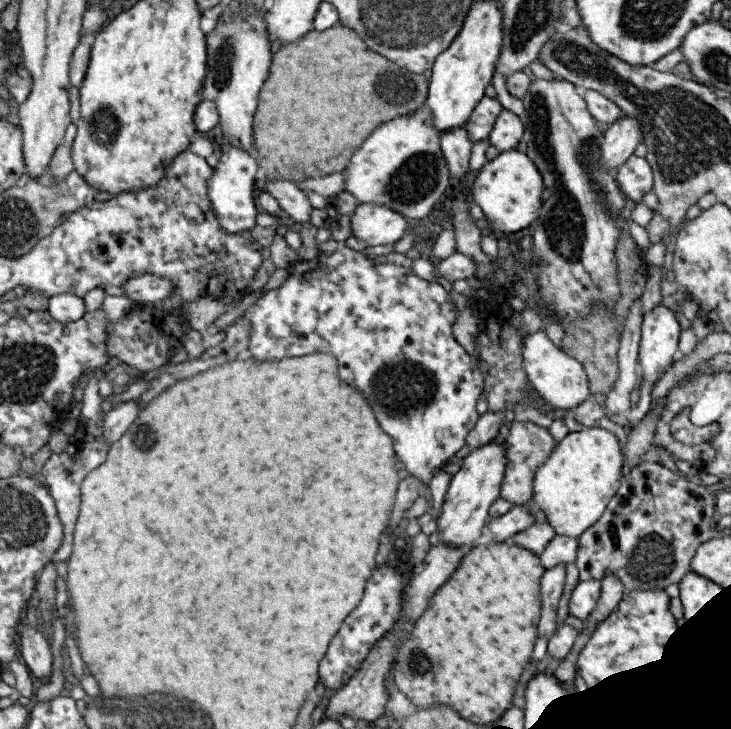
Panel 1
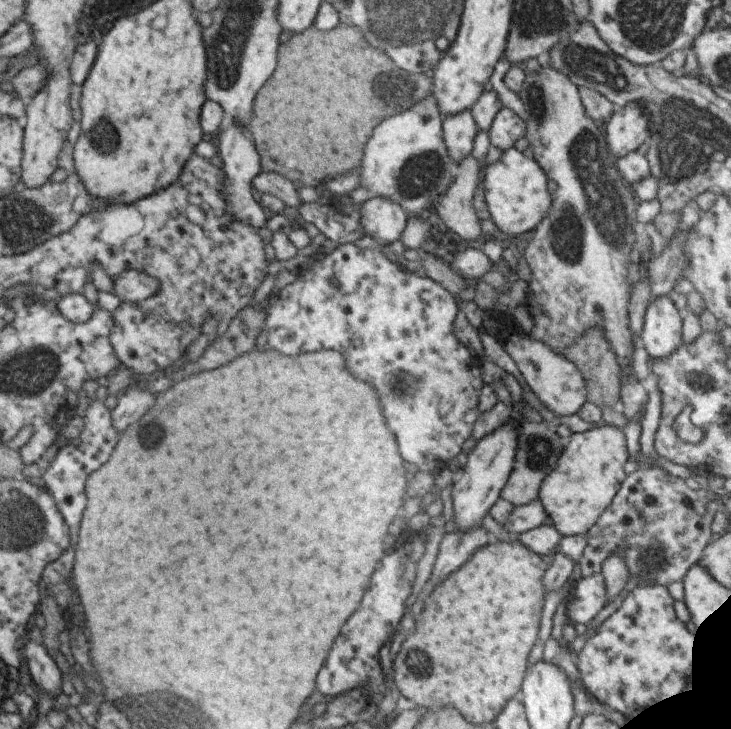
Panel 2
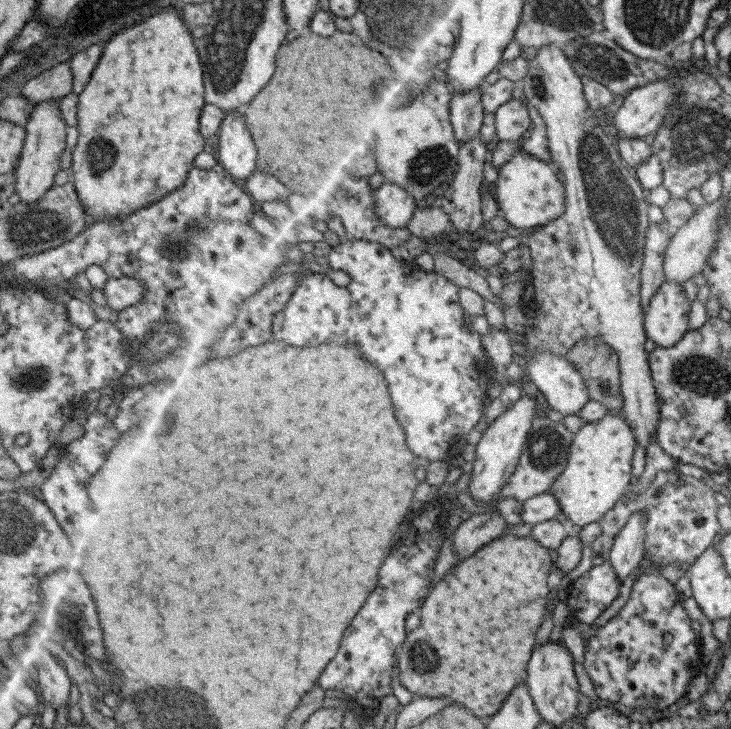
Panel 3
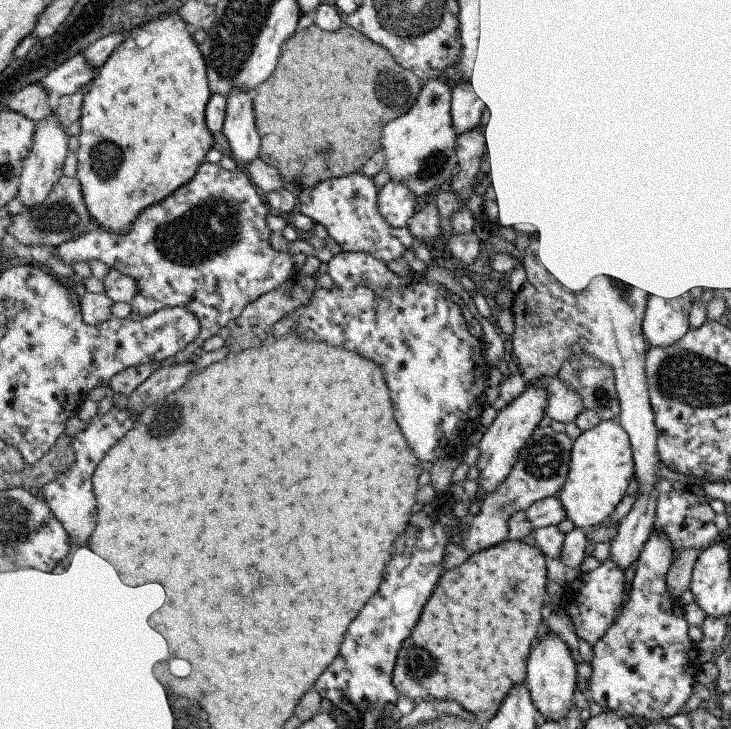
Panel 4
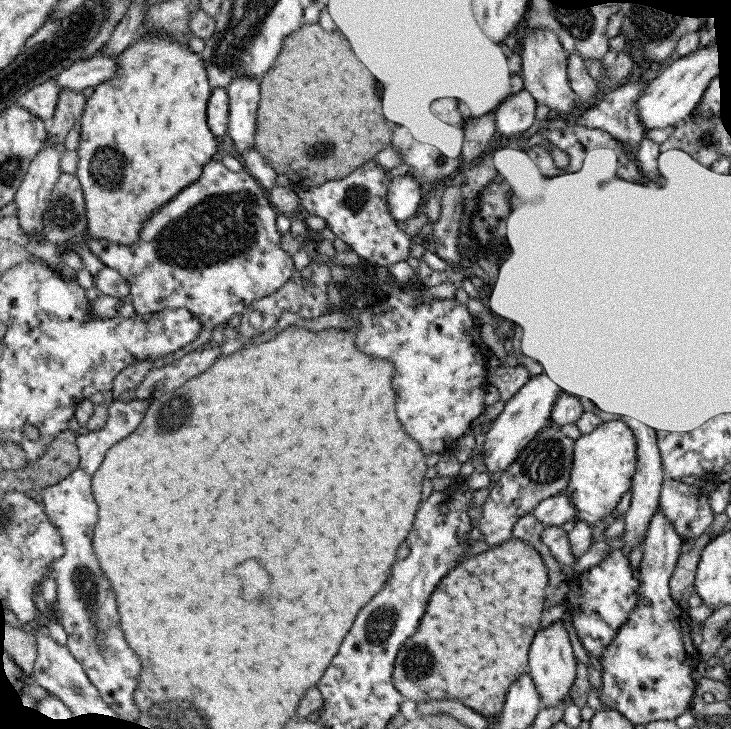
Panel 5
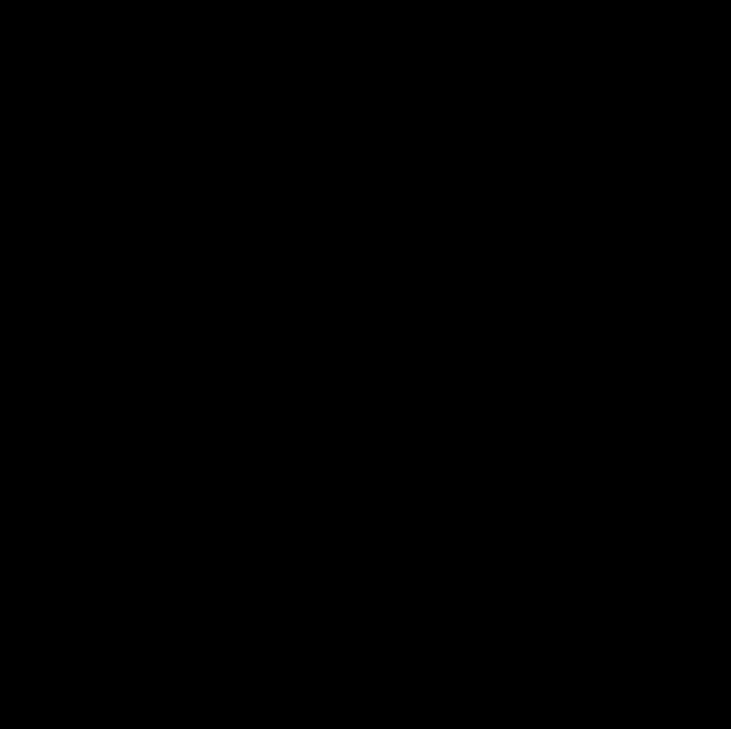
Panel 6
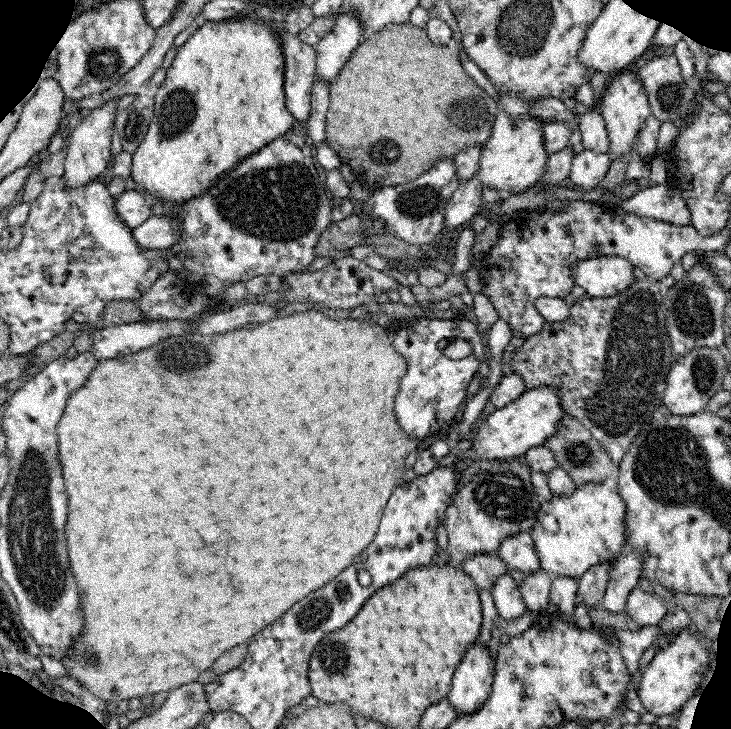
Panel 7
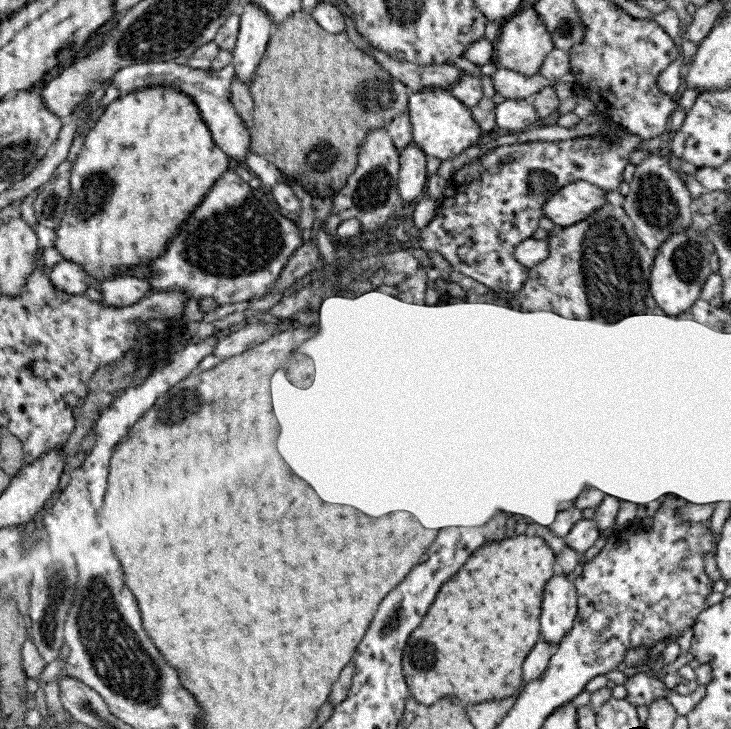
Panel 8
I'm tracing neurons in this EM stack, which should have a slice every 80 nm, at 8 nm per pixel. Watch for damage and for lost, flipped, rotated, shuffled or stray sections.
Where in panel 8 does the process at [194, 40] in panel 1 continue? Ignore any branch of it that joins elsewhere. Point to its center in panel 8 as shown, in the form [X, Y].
[144, 162]

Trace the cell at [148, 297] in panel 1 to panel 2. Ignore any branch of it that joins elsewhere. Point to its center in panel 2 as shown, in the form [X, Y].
[131, 287]

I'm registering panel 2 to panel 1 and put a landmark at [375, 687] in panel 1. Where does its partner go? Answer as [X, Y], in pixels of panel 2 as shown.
[375, 687]

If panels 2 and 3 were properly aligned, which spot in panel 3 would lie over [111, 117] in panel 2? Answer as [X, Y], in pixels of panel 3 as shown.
[107, 123]

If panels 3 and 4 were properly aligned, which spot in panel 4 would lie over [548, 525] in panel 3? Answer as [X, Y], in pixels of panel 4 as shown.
[544, 531]

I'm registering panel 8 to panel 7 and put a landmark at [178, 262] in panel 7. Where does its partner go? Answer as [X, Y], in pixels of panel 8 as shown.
[145, 317]

